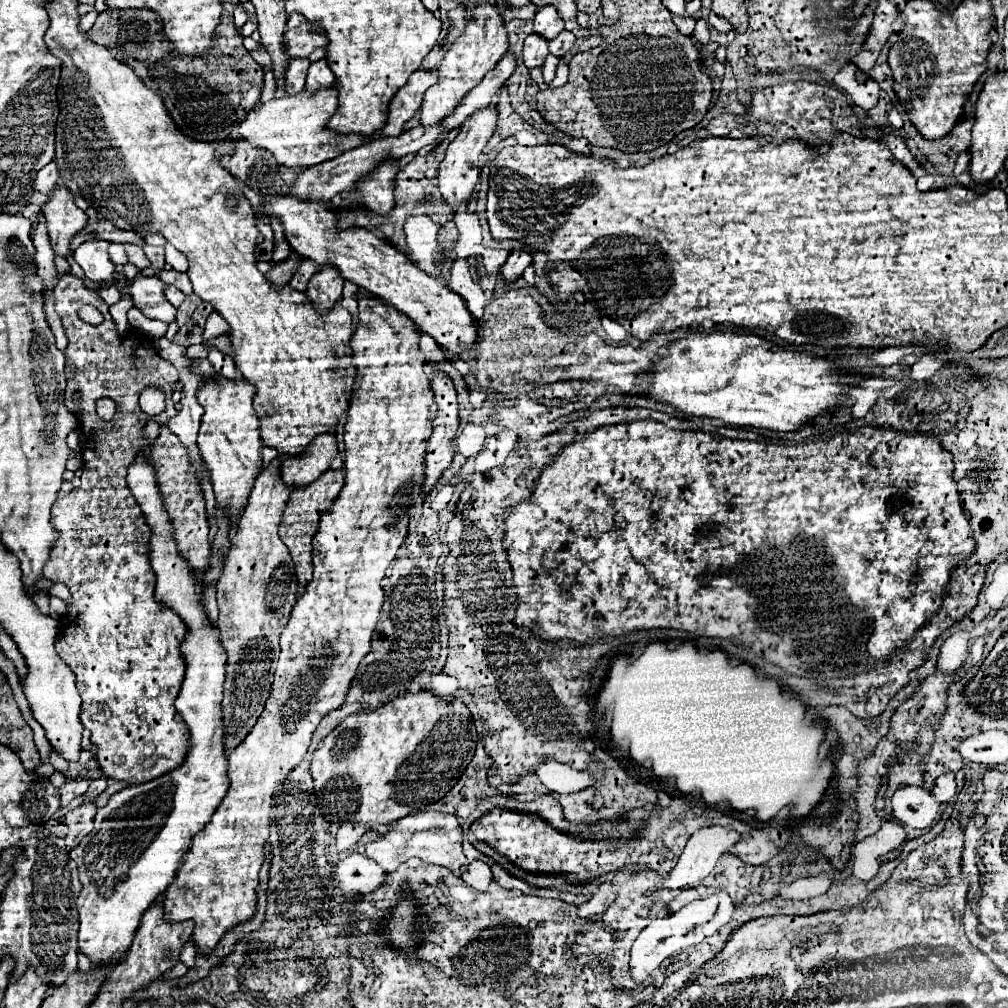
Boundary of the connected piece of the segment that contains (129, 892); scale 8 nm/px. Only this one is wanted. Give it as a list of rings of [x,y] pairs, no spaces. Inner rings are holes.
[[[136,458],[130,466],[128,486],[152,528],[150,564],[158,578],[156,600],[176,610],[188,626],[188,636],[182,642],[186,678],[176,698],[176,710],[190,730],[190,748],[178,768],[114,794],[106,806],[98,808],[94,830],[70,850],[70,858],[78,864],[82,882],[82,890],[76,900],[80,914],[78,946],[94,964],[112,964],[124,956],[132,944],[142,912],[162,896],[176,878],[192,838],[210,822],[228,790],[228,762],[222,746],[220,706],[226,676],[226,654],[218,644],[218,630],[210,626],[206,612],[198,608],[194,588],[196,580],[172,540],[172,526],[162,506],[154,470],[144,462],[144,458]]]

